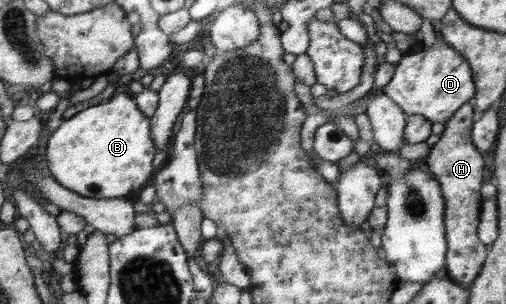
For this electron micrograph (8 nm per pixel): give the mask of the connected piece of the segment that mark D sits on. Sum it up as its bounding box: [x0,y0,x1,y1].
[385,39,475,123]

